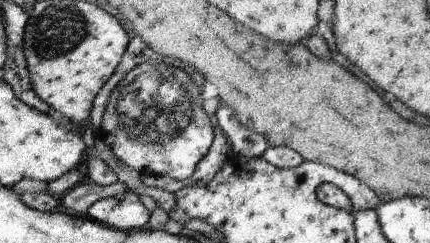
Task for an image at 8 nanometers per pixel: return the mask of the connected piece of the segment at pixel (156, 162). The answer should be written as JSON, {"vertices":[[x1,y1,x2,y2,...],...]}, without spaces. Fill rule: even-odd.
{"vertices":[[117,87,115,89,106,107,102,126,102,136,113,147,115,153,133,169,137,169,145,175,169,175,181,181,193,177,197,163,207,155,213,143,213,137,215,137,213,125,209,123,209,117,207,117,207,112,203,111,203,107,195,109,195,127,191,125,191,129,183,131,175,141,165,143,165,145,143,145,141,139,133,139,125,129,121,129,121,123,119,123,121,89]]}

